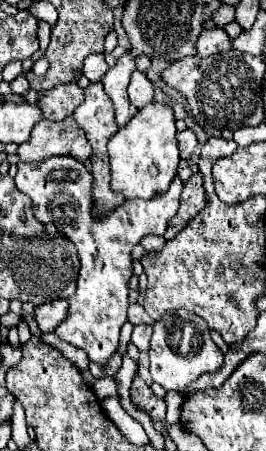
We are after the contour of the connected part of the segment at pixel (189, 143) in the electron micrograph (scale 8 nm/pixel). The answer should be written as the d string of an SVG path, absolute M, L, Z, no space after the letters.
M186 129L186 131L178 133L176 139L178 139L178 145L180 145L180 157L188 159L192 155L194 147L196 147L196 135L190 129Z

